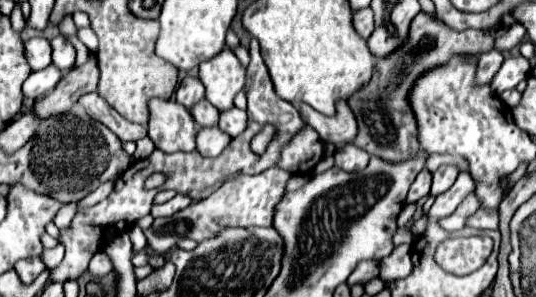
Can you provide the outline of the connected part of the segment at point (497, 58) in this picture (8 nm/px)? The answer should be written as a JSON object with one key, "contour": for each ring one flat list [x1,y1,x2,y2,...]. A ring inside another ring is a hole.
{"contour":[[491,48,489,52,483,52,479,56,479,68,477,68,477,82,485,84,491,82,491,78,495,76,495,72,501,66,501,52,497,48]]}

